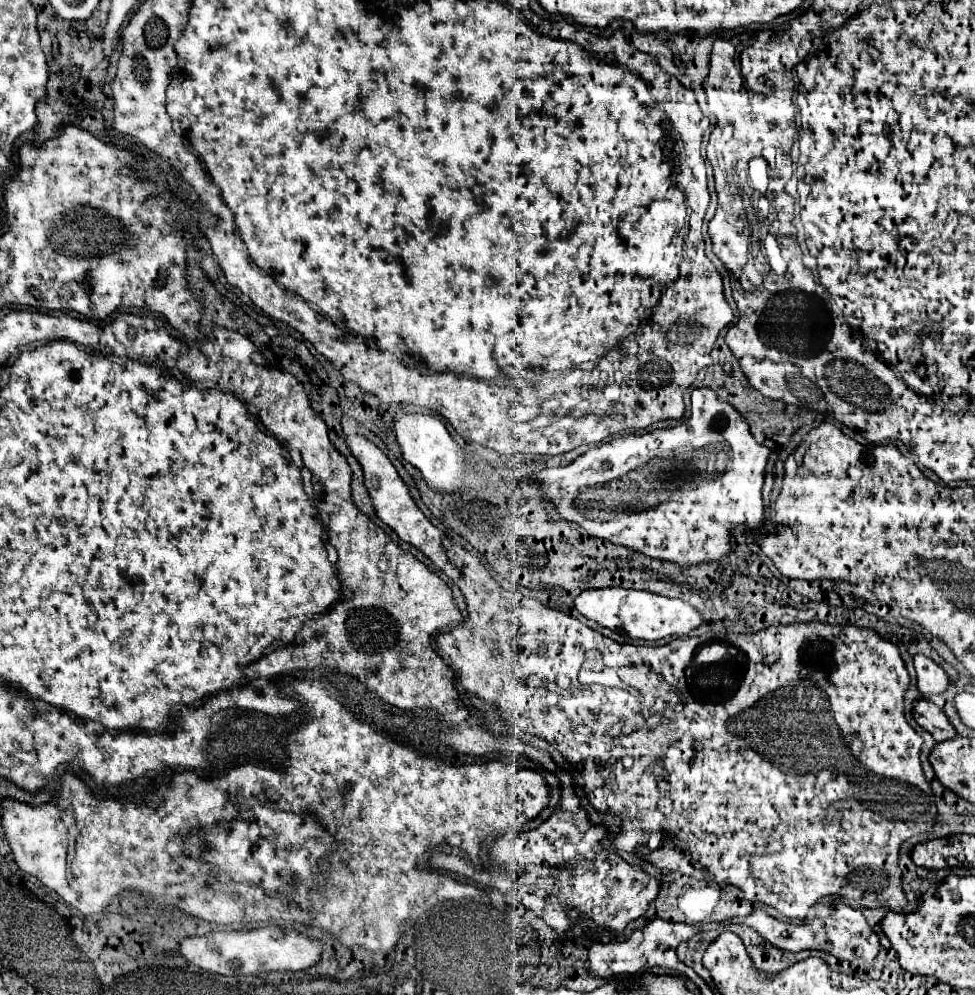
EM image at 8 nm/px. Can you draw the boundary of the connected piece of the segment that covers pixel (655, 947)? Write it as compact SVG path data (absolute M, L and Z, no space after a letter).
M652 919L648 921L644 927L634 929L632 935L628 939L612 939L608 943L596 943L590 947L588 953L588 961L590 961L590 971L602 979L612 979L612 977L620 977L620 975L630 975L632 971L640 971L640 969L650 969L656 965L664 965L666 961L674 961L676 957L676 947L684 941L690 939L694 935L692 925L688 923L670 923L664 919Z

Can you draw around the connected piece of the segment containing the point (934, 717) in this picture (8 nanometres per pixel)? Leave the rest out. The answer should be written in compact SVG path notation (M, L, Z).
M920 697L912 701L912 717L916 719L916 723L928 731L938 743L940 741L948 741L956 737L956 729L948 723L946 715L942 713L942 709L938 709L932 701Z

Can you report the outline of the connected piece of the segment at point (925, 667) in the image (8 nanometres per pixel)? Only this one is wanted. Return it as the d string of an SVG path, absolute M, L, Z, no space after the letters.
M914 655L914 669L916 669L916 687L924 697L942 693L950 683L944 669L926 655Z

